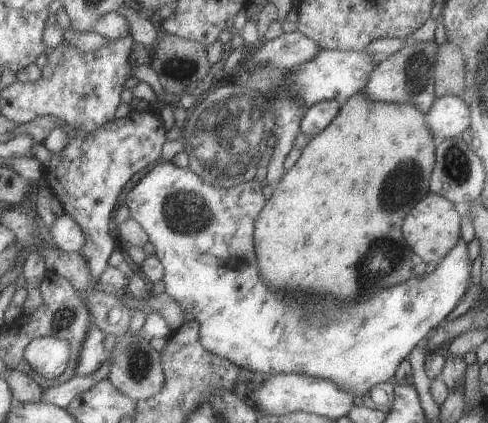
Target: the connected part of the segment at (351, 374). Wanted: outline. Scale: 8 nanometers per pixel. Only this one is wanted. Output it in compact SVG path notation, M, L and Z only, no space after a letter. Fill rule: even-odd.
M191 152L185 168L176 167L168 159L153 167L125 195L125 203L130 217L148 232L149 241L163 261L166 294L201 323L201 342L208 351L267 376L302 374L330 380L353 392L356 406L363 405L362 396L372 385L384 383L395 374L397 365L409 351L446 318L470 287L471 263L466 243L461 238L422 278L411 275L404 283L380 290L354 305L338 307L336 301L318 301L312 295L300 297L274 292L262 279L255 244L255 223L267 204L260 182L256 179L230 189L217 188L209 184L200 171L192 171Z

